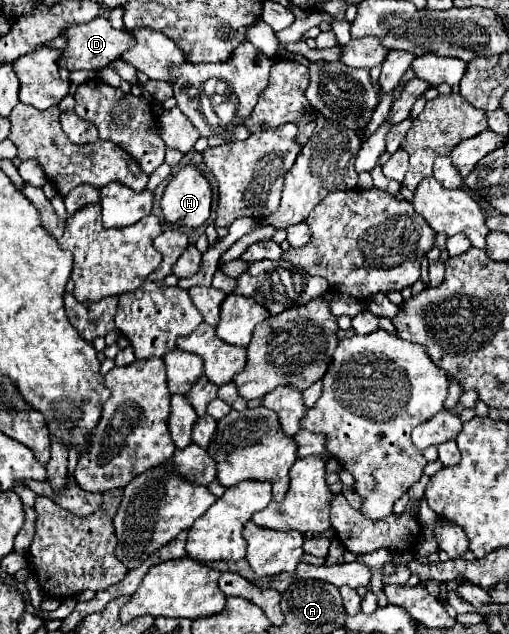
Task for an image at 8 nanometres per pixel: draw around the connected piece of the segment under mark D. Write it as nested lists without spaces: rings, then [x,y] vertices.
[[[94,18],[88,24],[72,24],[66,26],[62,36],[66,38],[66,48],[62,56],[58,58],[58,66],[66,70],[102,70],[108,66],[112,60],[120,58],[124,50],[128,50],[134,42],[132,34],[126,30],[114,30],[106,18]]]

